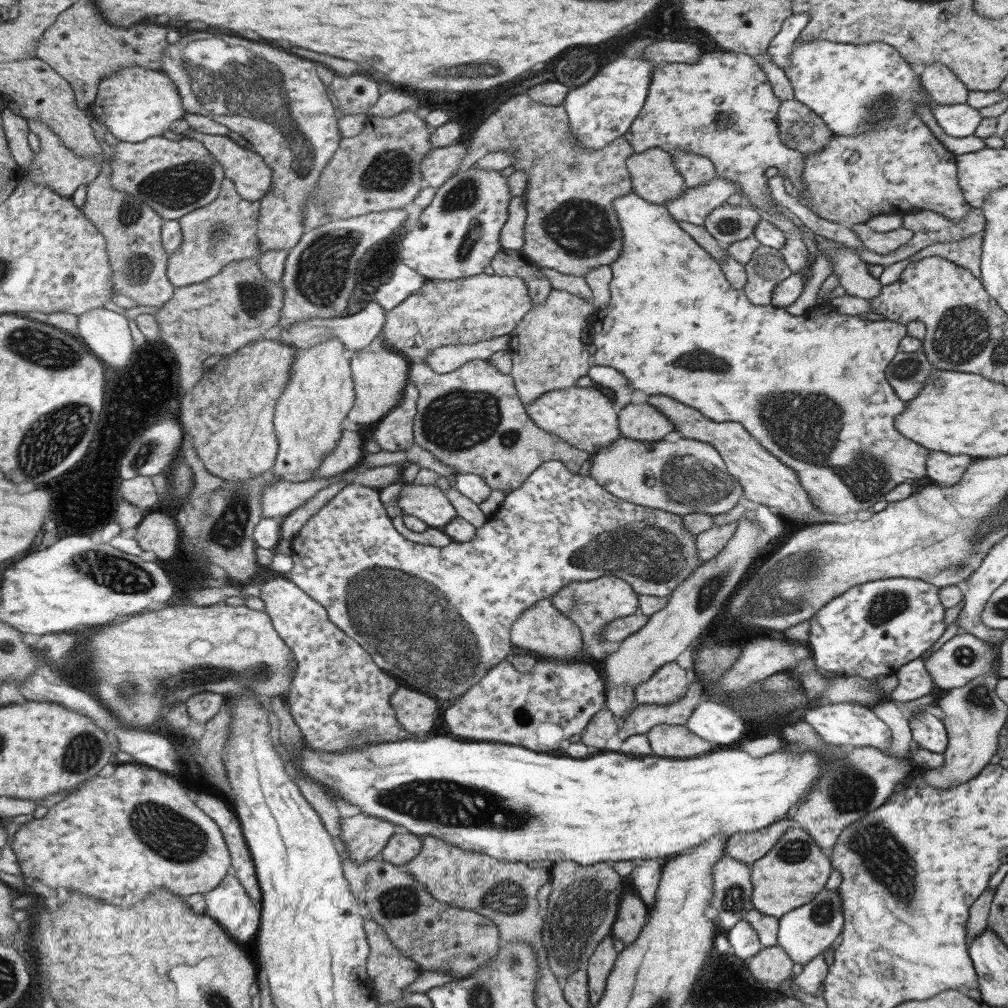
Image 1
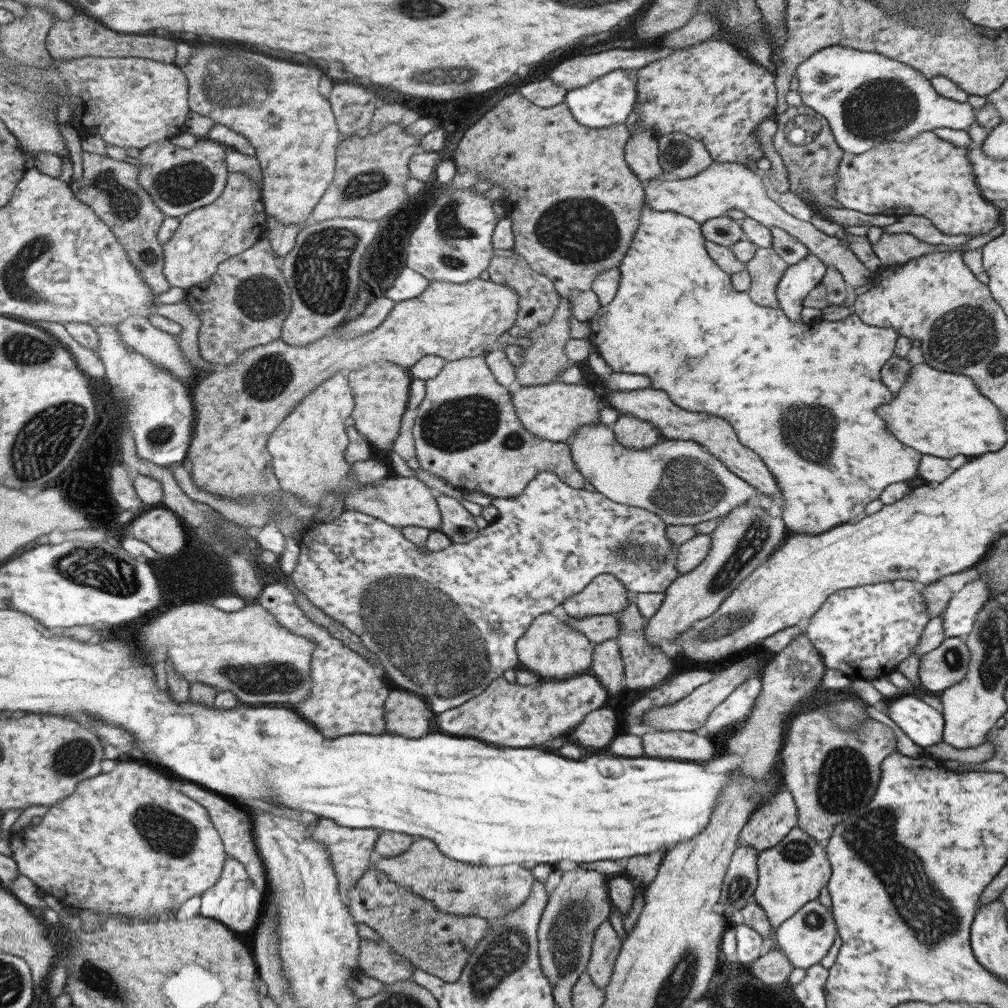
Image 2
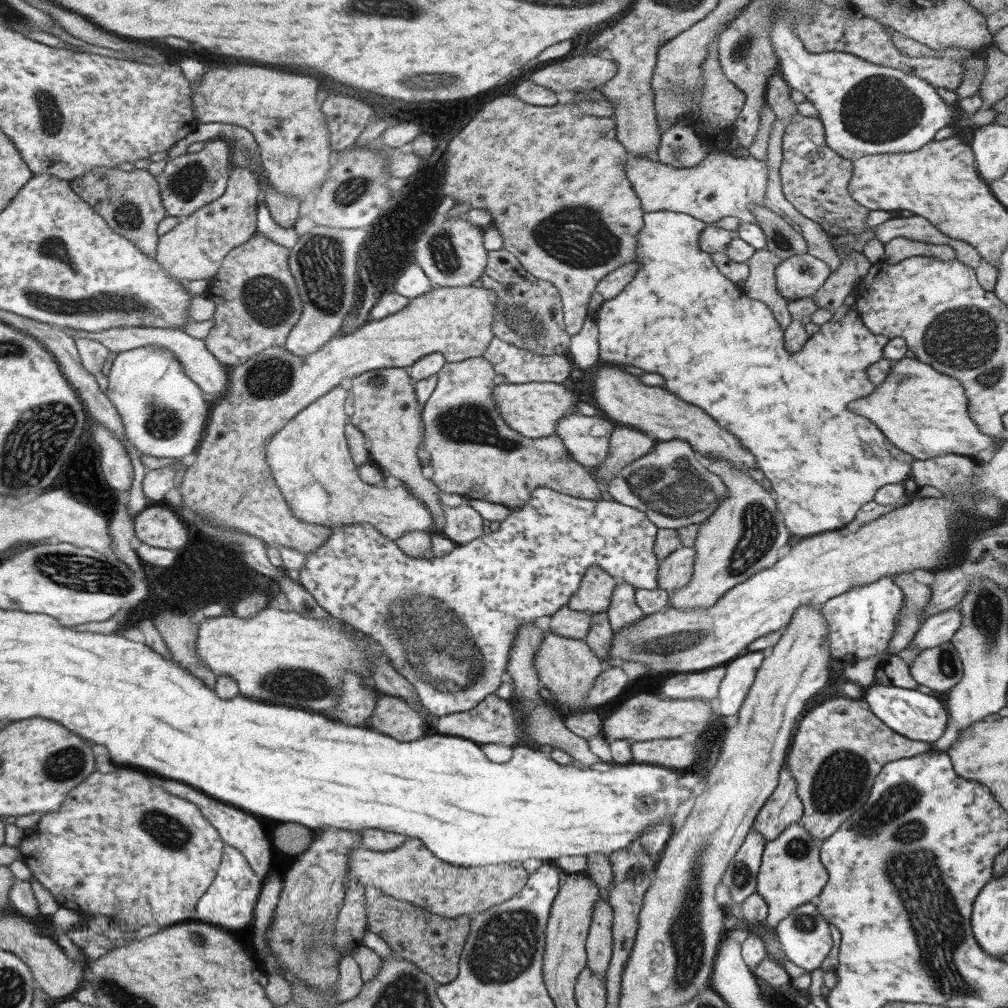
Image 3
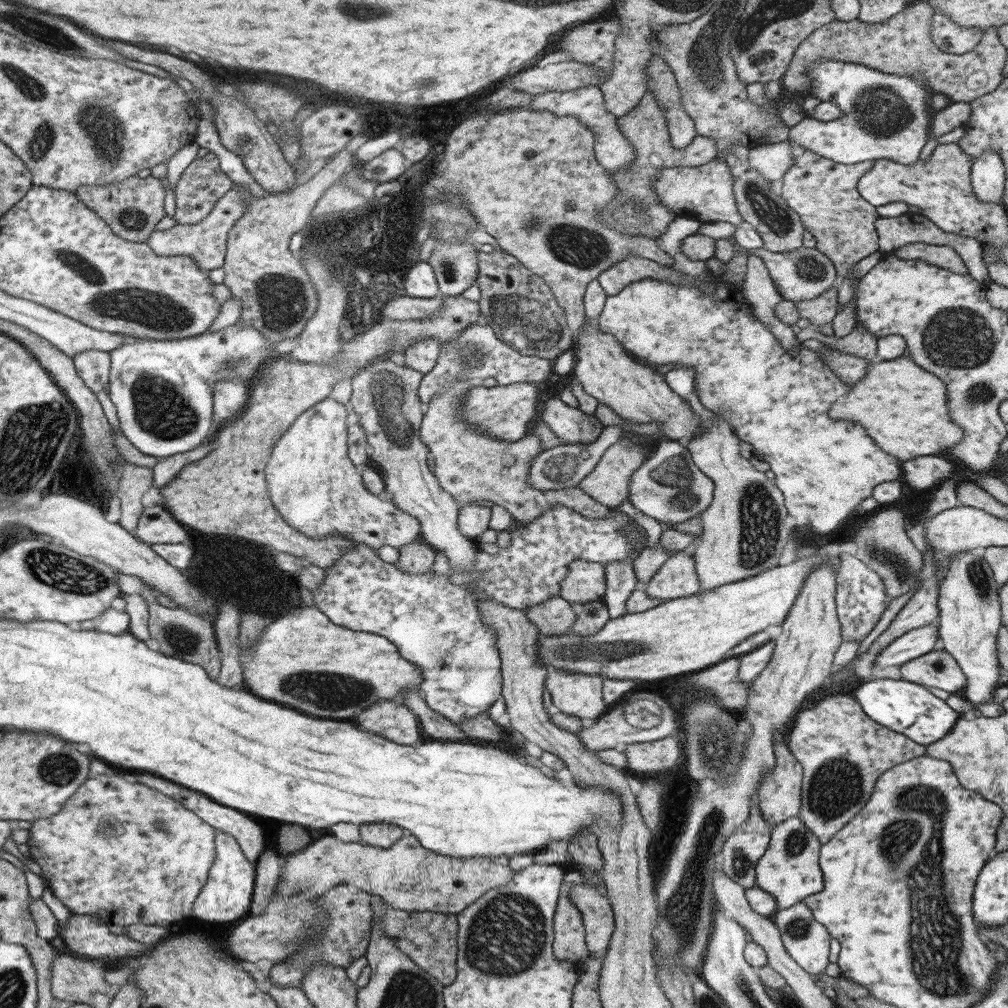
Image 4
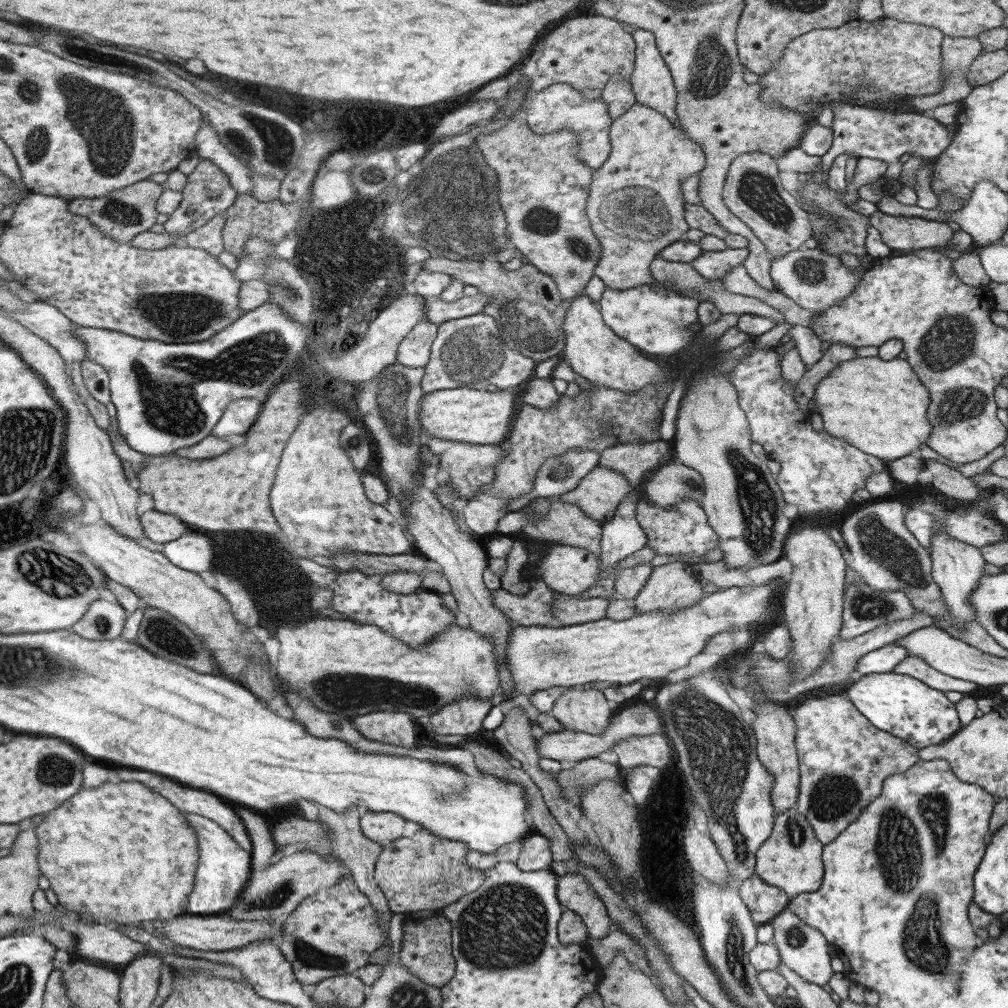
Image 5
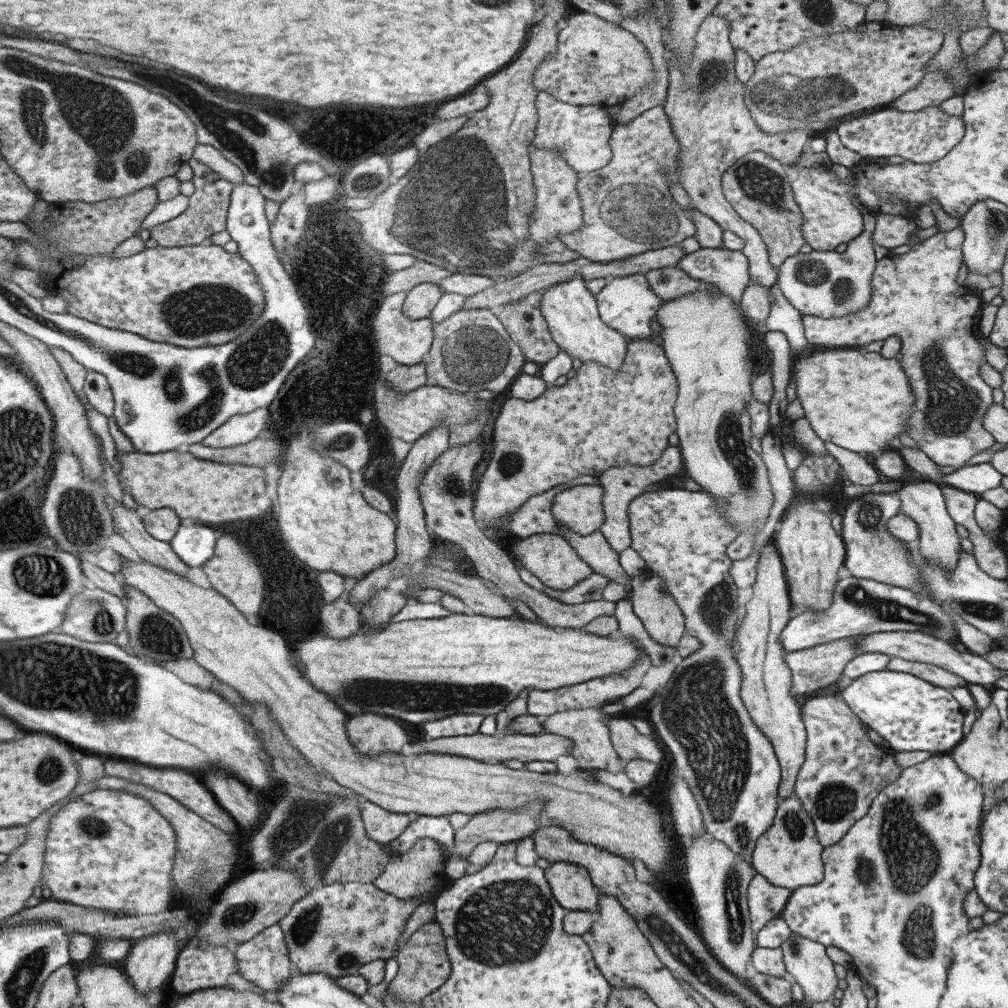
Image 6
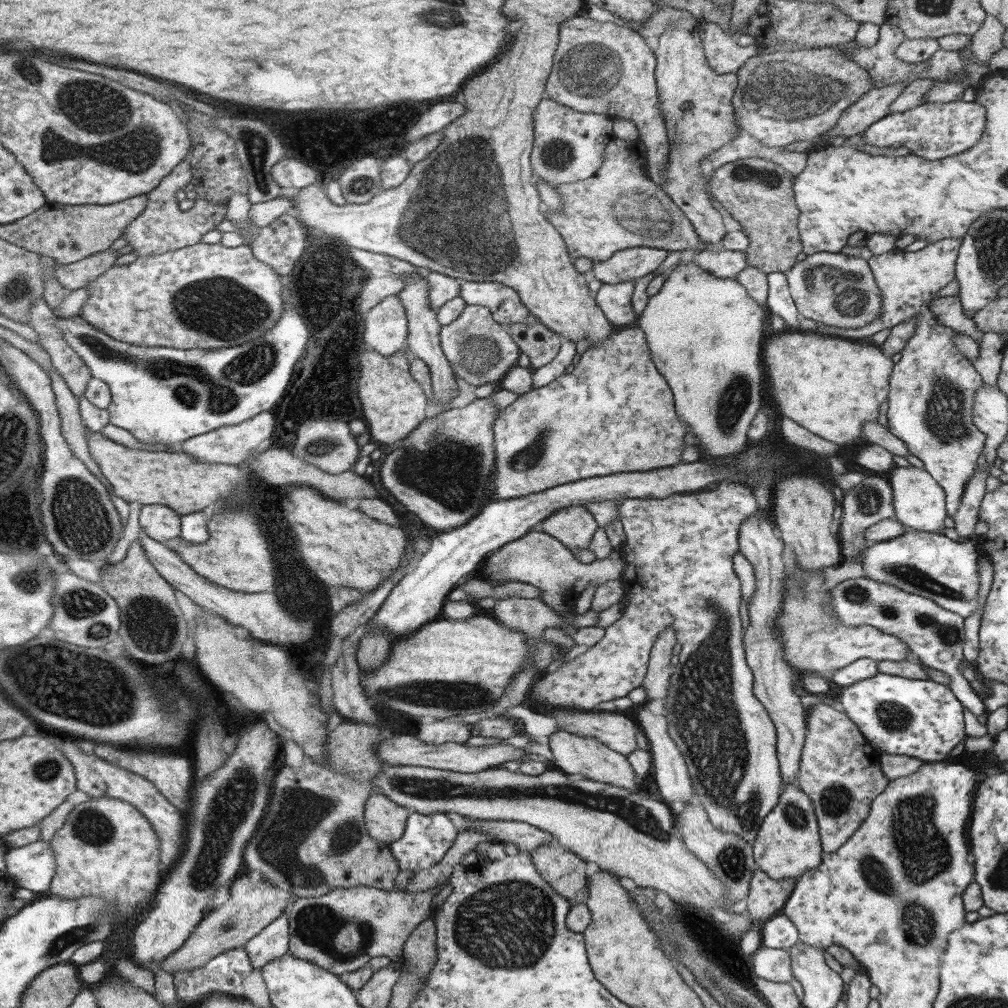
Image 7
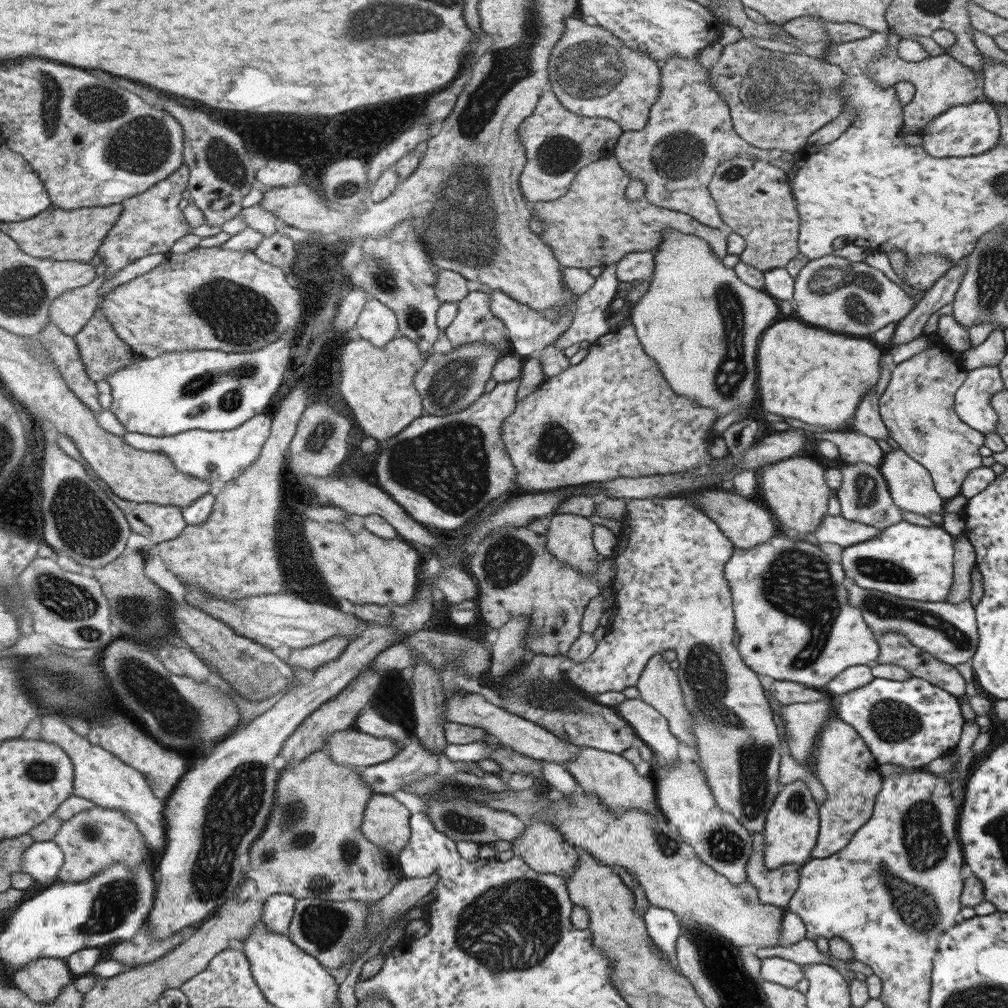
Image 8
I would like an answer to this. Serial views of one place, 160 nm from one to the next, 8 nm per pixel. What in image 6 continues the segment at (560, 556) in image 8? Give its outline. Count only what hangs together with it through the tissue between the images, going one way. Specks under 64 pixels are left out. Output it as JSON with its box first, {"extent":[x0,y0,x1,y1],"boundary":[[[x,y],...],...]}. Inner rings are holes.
{"extent":[551,483,604,536],"boundary":[[[600,483],[576,485],[553,497],[551,516],[556,526],[566,526],[581,536],[598,530],[604,519]]]}

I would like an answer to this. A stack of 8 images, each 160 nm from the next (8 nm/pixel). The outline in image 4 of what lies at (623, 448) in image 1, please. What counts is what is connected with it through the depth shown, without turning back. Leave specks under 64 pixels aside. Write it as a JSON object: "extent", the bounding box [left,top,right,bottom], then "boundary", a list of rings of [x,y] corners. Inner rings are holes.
{"extent":[538,395,712,526],"boundary":[[[555,395],[540,402],[538,418],[560,439],[573,444],[593,442],[603,428],[594,415],[567,406]],[[662,440],[655,448],[655,452],[648,454],[639,469],[630,476],[626,500],[633,508],[654,518],[661,526],[669,526],[673,523],[685,522],[691,517],[697,518],[712,501],[712,488],[712,480],[694,466],[683,442]]]}

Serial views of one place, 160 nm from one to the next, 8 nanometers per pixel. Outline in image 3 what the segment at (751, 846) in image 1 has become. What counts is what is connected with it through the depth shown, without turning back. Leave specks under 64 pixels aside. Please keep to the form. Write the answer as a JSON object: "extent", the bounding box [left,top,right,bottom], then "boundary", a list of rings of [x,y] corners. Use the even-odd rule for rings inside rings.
{"extent":[752,764,802,842],"boundary":[[[784,764],[778,772],[776,787],[761,806],[752,826],[767,842],[787,825],[797,823],[801,815],[802,805],[796,793],[795,779]]]}

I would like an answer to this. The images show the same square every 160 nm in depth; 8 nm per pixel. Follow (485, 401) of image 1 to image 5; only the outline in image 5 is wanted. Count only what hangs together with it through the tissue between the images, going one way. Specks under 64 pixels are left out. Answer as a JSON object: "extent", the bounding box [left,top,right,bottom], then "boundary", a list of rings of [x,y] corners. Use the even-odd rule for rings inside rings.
{"extent":[422,435,602,557],"boundary":[[[425,435],[422,444],[429,447],[431,454],[439,456],[439,468],[435,478],[438,485],[445,483],[456,490],[458,498],[467,500],[483,486],[489,484],[495,478],[494,464],[506,453],[501,444],[497,445],[476,445],[459,443],[444,438],[433,438]],[[547,497],[547,500],[550,502],[550,507],[544,516],[536,516],[532,512],[532,503],[528,503],[519,510],[530,520],[529,524],[523,526],[522,531],[534,541],[543,541],[555,545],[576,546],[577,548],[584,548],[596,557],[599,556],[602,524],[585,516],[581,509],[577,508],[574,504],[561,502],[559,497]]]}

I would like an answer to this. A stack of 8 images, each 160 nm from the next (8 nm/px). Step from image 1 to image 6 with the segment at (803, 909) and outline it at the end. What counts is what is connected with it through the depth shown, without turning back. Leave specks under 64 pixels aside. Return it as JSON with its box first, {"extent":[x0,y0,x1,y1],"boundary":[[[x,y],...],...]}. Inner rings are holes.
{"extent":[778,932,837,1003],"boundary":[[[793,932],[778,947],[782,951],[784,969],[799,984],[804,1003],[831,1000],[837,990],[833,963],[827,958],[825,947]]]}

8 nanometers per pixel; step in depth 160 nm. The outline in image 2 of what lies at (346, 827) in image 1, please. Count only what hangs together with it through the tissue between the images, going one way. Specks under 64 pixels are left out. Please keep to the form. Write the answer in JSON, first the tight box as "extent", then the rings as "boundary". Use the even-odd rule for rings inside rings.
{"extent":[309,818,380,903],"boundary":[[[319,818],[312,824],[309,831],[312,840],[316,840],[324,846],[328,854],[328,861],[336,876],[337,890],[341,901],[346,903],[349,899],[347,892],[352,890],[352,887],[360,881],[360,876],[367,871],[369,854],[373,850],[374,842],[380,831],[375,828],[345,828],[335,824],[333,820],[328,820],[328,818]]]}

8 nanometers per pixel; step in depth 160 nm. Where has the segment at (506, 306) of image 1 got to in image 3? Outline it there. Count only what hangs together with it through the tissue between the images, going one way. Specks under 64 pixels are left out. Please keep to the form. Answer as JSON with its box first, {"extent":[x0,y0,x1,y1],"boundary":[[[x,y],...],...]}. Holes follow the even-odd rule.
{"extent":[178,285,500,555],"boundary":[[[472,285],[433,286],[429,292],[409,298],[407,306],[399,312],[376,321],[367,320],[352,334],[339,333],[313,354],[295,356],[287,352],[283,346],[270,346],[250,356],[245,362],[228,368],[226,392],[217,399],[213,399],[213,402],[207,401],[209,417],[204,429],[207,432],[204,432],[201,437],[195,462],[186,467],[186,471],[181,474],[178,486],[182,495],[182,508],[190,510],[196,518],[202,518],[211,527],[218,526],[245,532],[259,538],[266,546],[276,544],[276,546],[298,550],[304,555],[314,552],[328,540],[332,529],[303,522],[291,514],[266,463],[265,445],[268,440],[300,410],[341,384],[343,378],[352,379],[368,370],[378,368],[404,369],[422,356],[431,353],[441,353],[447,363],[479,357],[493,337],[491,329],[498,324],[500,308],[498,295],[487,288]]]}

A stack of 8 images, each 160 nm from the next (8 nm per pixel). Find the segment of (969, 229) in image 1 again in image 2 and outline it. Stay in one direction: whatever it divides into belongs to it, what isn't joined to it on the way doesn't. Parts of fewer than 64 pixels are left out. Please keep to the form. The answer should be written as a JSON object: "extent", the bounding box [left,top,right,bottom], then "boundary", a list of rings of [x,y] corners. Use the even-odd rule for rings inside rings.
{"extent":[881,215,969,247],"boundary":[[[907,215],[899,218],[894,224],[881,228],[886,234],[911,234],[919,242],[927,243],[930,246],[943,244],[943,246],[961,247],[969,242],[969,235],[943,235],[943,233],[927,218],[917,215]]]}

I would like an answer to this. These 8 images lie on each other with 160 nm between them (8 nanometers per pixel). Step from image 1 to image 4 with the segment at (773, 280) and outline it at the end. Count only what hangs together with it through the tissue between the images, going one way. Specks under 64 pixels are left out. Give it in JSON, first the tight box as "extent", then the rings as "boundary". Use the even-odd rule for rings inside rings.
{"extent":[741,257,798,355],"boundary":[[[756,257],[747,258],[747,269],[741,286],[742,300],[751,309],[759,323],[775,337],[779,346],[789,355],[798,344],[791,326],[785,325],[773,314],[775,304],[782,300],[768,270]]]}

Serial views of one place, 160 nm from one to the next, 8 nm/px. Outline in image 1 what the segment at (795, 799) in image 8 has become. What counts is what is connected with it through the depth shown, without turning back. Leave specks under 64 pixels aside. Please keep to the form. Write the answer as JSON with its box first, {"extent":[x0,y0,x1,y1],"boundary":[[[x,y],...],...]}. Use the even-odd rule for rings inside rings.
{"extent":[750,825,832,919],"boundary":[[[790,825],[769,849],[750,867],[751,906],[761,914],[778,919],[787,911],[807,904],[827,882],[832,871],[828,853],[823,852],[799,826]]]}

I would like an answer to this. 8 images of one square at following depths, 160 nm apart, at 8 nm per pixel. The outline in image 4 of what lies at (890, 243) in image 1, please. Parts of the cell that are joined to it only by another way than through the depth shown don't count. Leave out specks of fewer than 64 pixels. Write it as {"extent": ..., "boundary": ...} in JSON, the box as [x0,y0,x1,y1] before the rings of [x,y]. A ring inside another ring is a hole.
{"extent":[891,243,968,274],"boundary":[[[913,243],[895,249],[891,254],[895,256],[895,258],[899,258],[899,260],[923,260],[932,266],[942,267],[951,272],[968,274],[968,270],[960,260],[960,257],[953,249],[947,246]]]}

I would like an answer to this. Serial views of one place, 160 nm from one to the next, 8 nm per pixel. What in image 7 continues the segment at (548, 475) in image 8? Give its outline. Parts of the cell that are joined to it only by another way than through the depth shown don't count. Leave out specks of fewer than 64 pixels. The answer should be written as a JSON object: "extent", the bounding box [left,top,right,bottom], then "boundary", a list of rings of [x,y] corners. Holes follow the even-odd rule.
{"extent":[492,326,690,501],"boundary":[[[636,326],[631,328],[615,328],[615,332],[611,332],[611,338],[605,338],[605,340],[601,340],[596,345],[587,347],[581,354],[580,359],[577,360],[577,364],[573,366],[571,372],[560,374],[545,386],[529,389],[527,393],[519,395],[509,406],[498,411],[492,424],[495,455],[494,470],[492,472],[495,494],[492,500],[498,501],[524,497],[527,494],[541,492],[581,479],[617,473],[643,472],[674,466],[681,460],[681,453],[686,447],[685,443],[683,443],[683,436],[687,432],[690,432],[690,426],[684,423],[678,417],[678,414],[675,414],[675,406],[673,406],[673,400],[671,400],[671,390],[667,388],[665,379],[661,378],[661,374],[659,374],[659,371],[655,368],[651,360],[643,332]]]}

